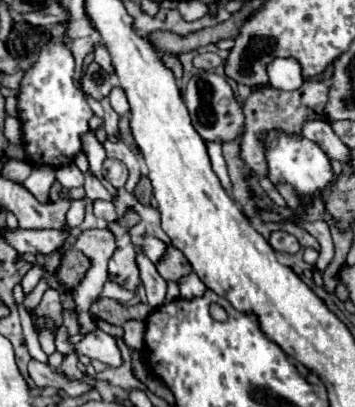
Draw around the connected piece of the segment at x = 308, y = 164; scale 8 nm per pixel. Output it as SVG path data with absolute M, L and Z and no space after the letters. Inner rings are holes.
M280 134L280 142L276 146L268 146L266 152L266 162L268 162L268 178L274 184L290 184L294 188L294 194L304 206L312 206L312 202L324 198L326 186L334 182L334 170L332 170L332 160L328 154L312 140L304 138L302 134Z

